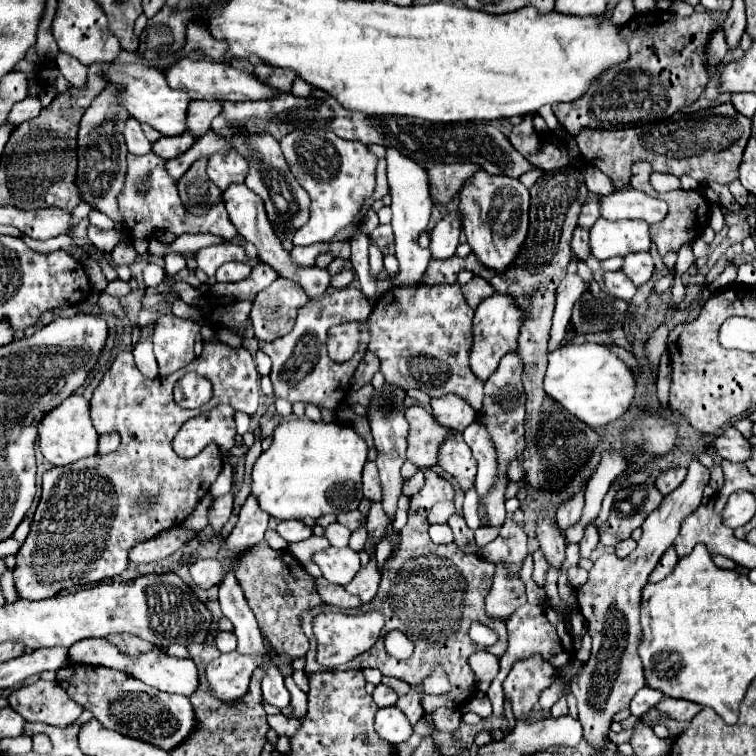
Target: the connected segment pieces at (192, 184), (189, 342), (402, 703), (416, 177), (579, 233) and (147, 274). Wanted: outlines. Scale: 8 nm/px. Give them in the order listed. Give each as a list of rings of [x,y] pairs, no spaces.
[[[207,157],[197,159],[189,171],[177,181],[179,197],[185,203],[187,211],[193,215],[203,215],[213,203],[219,203],[221,191],[207,177]]]
[[[175,315],[159,317],[153,333],[153,345],[161,377],[171,375],[193,361],[193,343],[197,333],[199,325],[191,319],[181,319]]]
[[[411,689],[409,695],[401,697],[397,703],[395,703],[397,709],[401,709],[405,713],[405,717],[409,719],[411,725],[415,725],[421,717],[423,717],[423,707],[421,707],[421,691],[419,689]]]
[[[385,147],[385,161],[387,161],[387,181],[389,181],[389,195],[391,195],[391,209],[393,209],[393,233],[395,233],[395,257],[399,261],[399,273],[395,275],[395,285],[413,287],[419,285],[427,267],[427,261],[431,259],[427,249],[421,249],[417,245],[417,237],[427,229],[429,217],[431,217],[431,193],[429,193],[429,175],[427,171],[415,163],[413,159],[405,159],[399,151],[393,151],[393,147]]]
[[[575,227],[573,231],[573,239],[571,239],[571,249],[579,259],[589,259],[591,251],[589,251],[589,231]]]
[[[149,263],[143,271],[143,281],[145,281],[147,287],[157,287],[157,285],[163,283],[163,275],[165,275],[165,271],[159,265]]]

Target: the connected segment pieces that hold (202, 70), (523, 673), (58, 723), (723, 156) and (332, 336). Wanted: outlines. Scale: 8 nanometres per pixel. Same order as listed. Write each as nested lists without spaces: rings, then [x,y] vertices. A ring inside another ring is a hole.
[[[181,57],[175,65],[167,67],[163,71],[169,87],[181,89],[189,93],[193,99],[205,99],[205,101],[249,101],[249,99],[269,99],[277,95],[279,91],[263,85],[255,79],[253,73],[239,71],[227,63],[211,61],[211,59],[193,59],[193,57]]]
[[[529,657],[519,661],[509,671],[503,687],[505,701],[511,705],[515,719],[527,721],[531,709],[537,705],[537,697],[557,677],[557,671],[541,657]]]
[[[39,679],[33,685],[17,687],[9,695],[9,707],[25,721],[37,721],[53,727],[67,727],[79,715],[81,707],[69,699],[57,681]]]
[[[723,103],[699,113],[675,113],[673,117],[649,123],[645,127],[631,127],[619,131],[595,131],[583,129],[575,141],[581,155],[607,177],[611,177],[615,189],[629,185],[631,163],[649,161],[655,171],[673,175],[691,175],[699,183],[731,183],[739,177],[737,167],[743,157],[745,143],[751,135],[751,119],[739,115],[731,103]]]
[[[343,323],[329,329],[327,349],[333,361],[349,361],[359,349],[363,323]]]

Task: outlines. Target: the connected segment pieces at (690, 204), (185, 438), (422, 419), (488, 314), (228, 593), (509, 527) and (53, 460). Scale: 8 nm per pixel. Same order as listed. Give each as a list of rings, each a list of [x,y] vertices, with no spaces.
[[[675,189],[663,197],[669,213],[661,223],[649,227],[651,241],[661,257],[677,253],[685,243],[695,241],[709,221],[709,201],[699,191]]]
[[[219,405],[189,419],[173,439],[175,453],[179,457],[195,457],[209,443],[217,443],[221,451],[229,451],[237,435],[233,413],[233,407]]]
[[[421,405],[405,407],[405,419],[409,423],[407,461],[415,463],[417,467],[433,467],[437,463],[437,449],[447,429],[441,427]]]
[[[493,293],[487,297],[477,309],[473,317],[473,343],[469,351],[469,365],[471,371],[479,379],[487,379],[499,365],[499,359],[517,347],[517,337],[519,337],[519,327],[521,327],[521,311],[511,303],[509,295],[505,293]]]
[[[233,565],[219,585],[219,603],[221,603],[223,615],[235,627],[235,635],[239,639],[237,651],[239,653],[261,653],[263,655],[261,665],[269,665],[271,657],[261,643],[259,625],[257,625],[255,615],[243,597],[243,591],[241,591],[241,585],[237,583],[237,577],[233,575]]]
[[[505,519],[499,537],[489,545],[479,548],[479,555],[491,563],[505,561],[517,573],[527,555],[527,535],[523,527],[511,519]]]
[[[79,393],[69,395],[61,405],[57,405],[53,411],[49,411],[49,415],[45,415],[45,419],[41,419],[41,423],[37,423],[37,445],[43,453],[43,457],[51,465],[69,465],[73,461],[95,455],[97,439],[99,439],[99,435],[93,429],[91,419],[89,419],[89,401]]]

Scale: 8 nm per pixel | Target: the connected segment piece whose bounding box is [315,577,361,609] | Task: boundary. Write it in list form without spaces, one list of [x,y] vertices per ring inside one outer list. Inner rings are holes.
[[[319,577],[315,581],[315,585],[317,585],[317,591],[319,591],[323,603],[327,603],[327,605],[335,605],[335,607],[343,607],[343,609],[361,607],[361,599],[357,595],[347,593],[347,589],[341,585],[333,585],[323,577]]]

